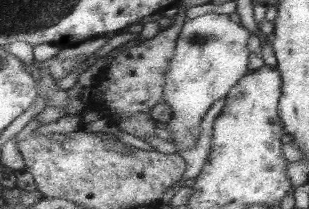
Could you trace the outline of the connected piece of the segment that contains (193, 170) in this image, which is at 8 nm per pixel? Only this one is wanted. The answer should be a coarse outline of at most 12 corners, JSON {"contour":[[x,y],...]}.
{"contour":[[226,97],[208,109],[200,121],[198,143],[179,152],[188,167],[184,180],[197,177],[212,146],[214,120],[222,112]]}

